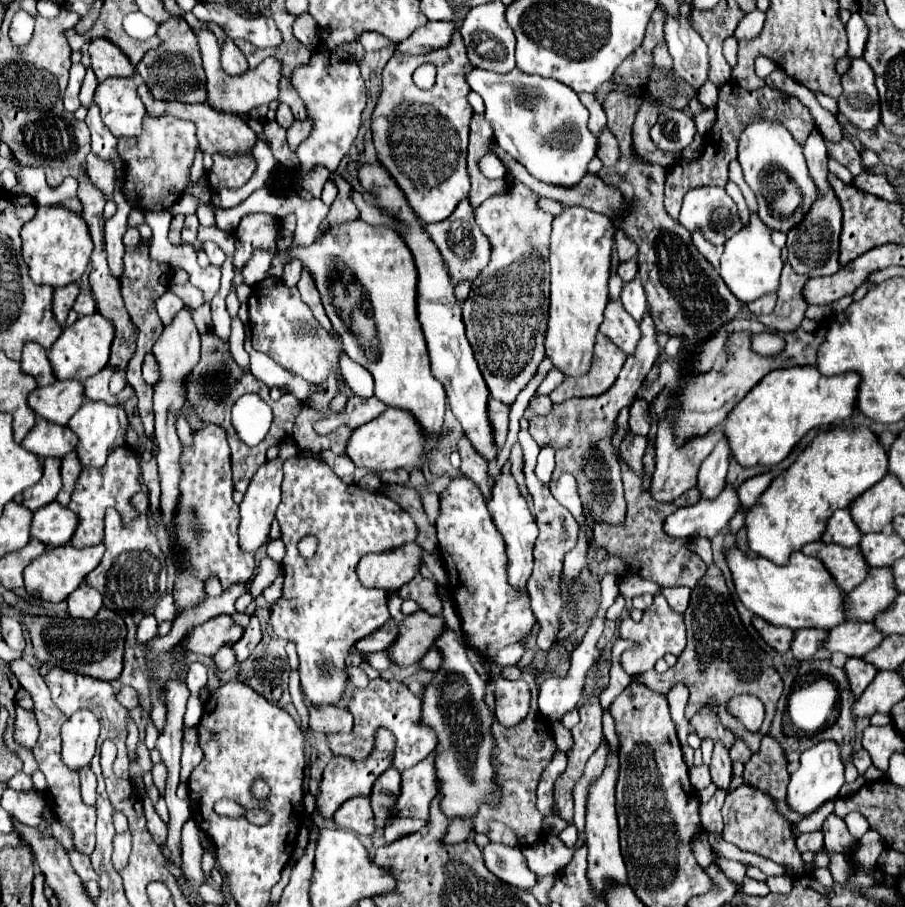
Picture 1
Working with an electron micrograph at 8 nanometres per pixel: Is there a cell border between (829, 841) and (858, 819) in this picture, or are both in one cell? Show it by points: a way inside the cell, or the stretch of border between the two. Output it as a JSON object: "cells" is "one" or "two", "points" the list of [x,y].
{"cells":"two","points":[[843,818],[843,820],[846,822],[848,831],[851,834],[853,834],[853,836],[858,841]]}

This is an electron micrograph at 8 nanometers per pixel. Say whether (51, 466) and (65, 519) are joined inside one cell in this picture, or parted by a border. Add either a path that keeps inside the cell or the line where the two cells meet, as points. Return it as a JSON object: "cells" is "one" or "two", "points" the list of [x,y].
{"cells":"two","points":[[33,512],[40,509],[40,507],[48,505],[48,503],[52,503],[52,501],[56,500]]}

